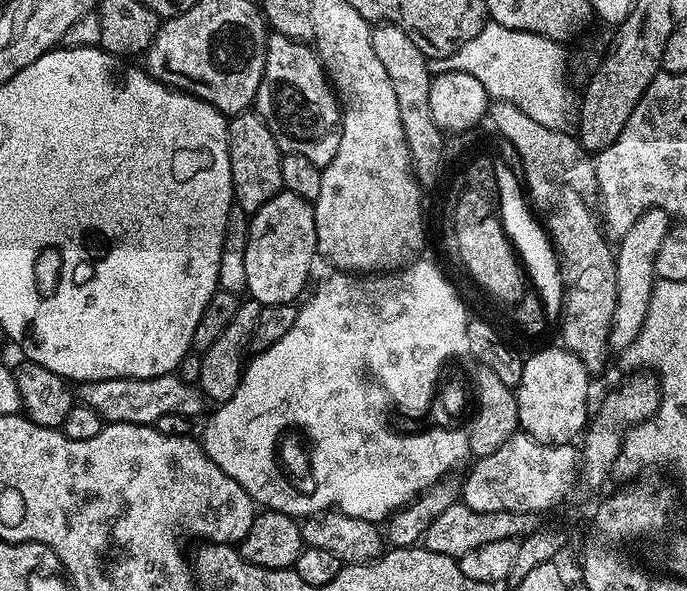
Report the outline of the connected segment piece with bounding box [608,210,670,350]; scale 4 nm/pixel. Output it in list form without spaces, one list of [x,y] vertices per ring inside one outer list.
[[[653,210],[644,212],[638,222],[632,227],[630,238],[624,238],[619,241],[618,247],[615,249],[616,254],[616,277],[618,278],[618,302],[614,306],[614,318],[612,319],[612,329],[610,330],[609,345],[613,349],[623,350],[631,348],[632,343],[638,338],[638,334],[642,330],[642,322],[646,322],[646,310],[650,306],[650,298],[652,297],[652,287],[658,282],[656,275],[656,255],[670,227],[670,217],[667,212]]]

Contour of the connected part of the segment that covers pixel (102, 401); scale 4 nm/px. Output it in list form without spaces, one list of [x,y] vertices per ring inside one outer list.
[[[178,374],[155,376],[149,380],[135,380],[121,376],[109,380],[90,380],[81,383],[79,388],[79,403],[98,410],[98,414],[109,424],[138,423],[155,426],[158,418],[166,414],[196,418],[196,415],[203,410],[204,404],[206,405],[206,397],[199,387],[187,384]]]

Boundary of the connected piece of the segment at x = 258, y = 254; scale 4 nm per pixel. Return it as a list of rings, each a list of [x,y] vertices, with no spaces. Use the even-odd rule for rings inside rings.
[[[282,190],[277,196],[270,198],[270,202],[266,202],[266,206],[251,213],[248,222],[248,241],[246,242],[246,292],[251,299],[257,300],[261,306],[290,304],[299,301],[309,287],[308,275],[312,272],[312,263],[315,260],[318,260],[316,210],[309,201],[298,198],[298,194]]]

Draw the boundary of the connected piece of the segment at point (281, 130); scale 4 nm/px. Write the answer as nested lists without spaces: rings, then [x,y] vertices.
[[[269,35],[264,80],[256,91],[254,108],[285,149],[310,158],[321,170],[334,158],[340,141],[342,113],[328,74],[307,43]]]

